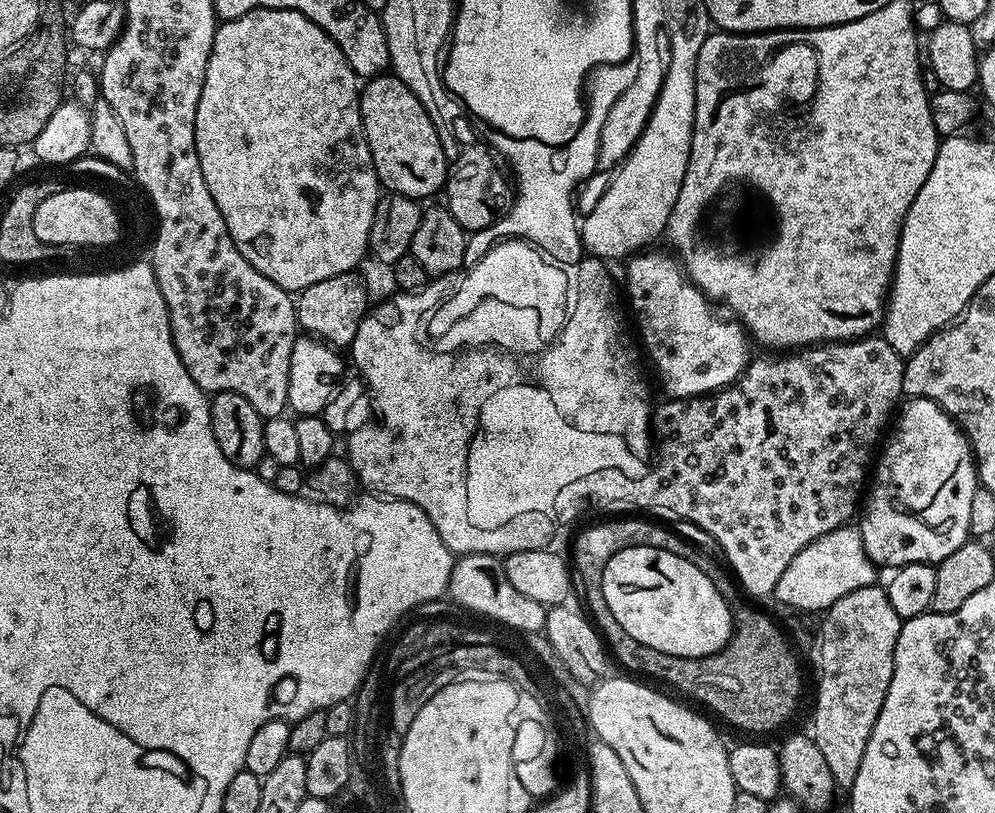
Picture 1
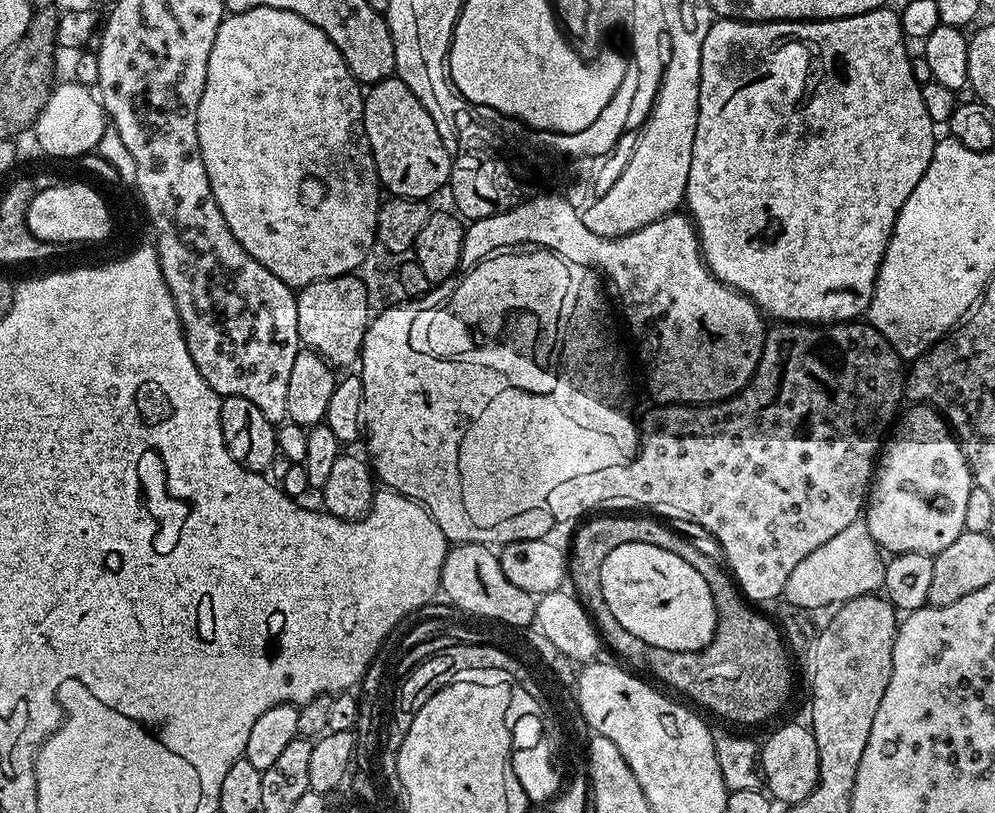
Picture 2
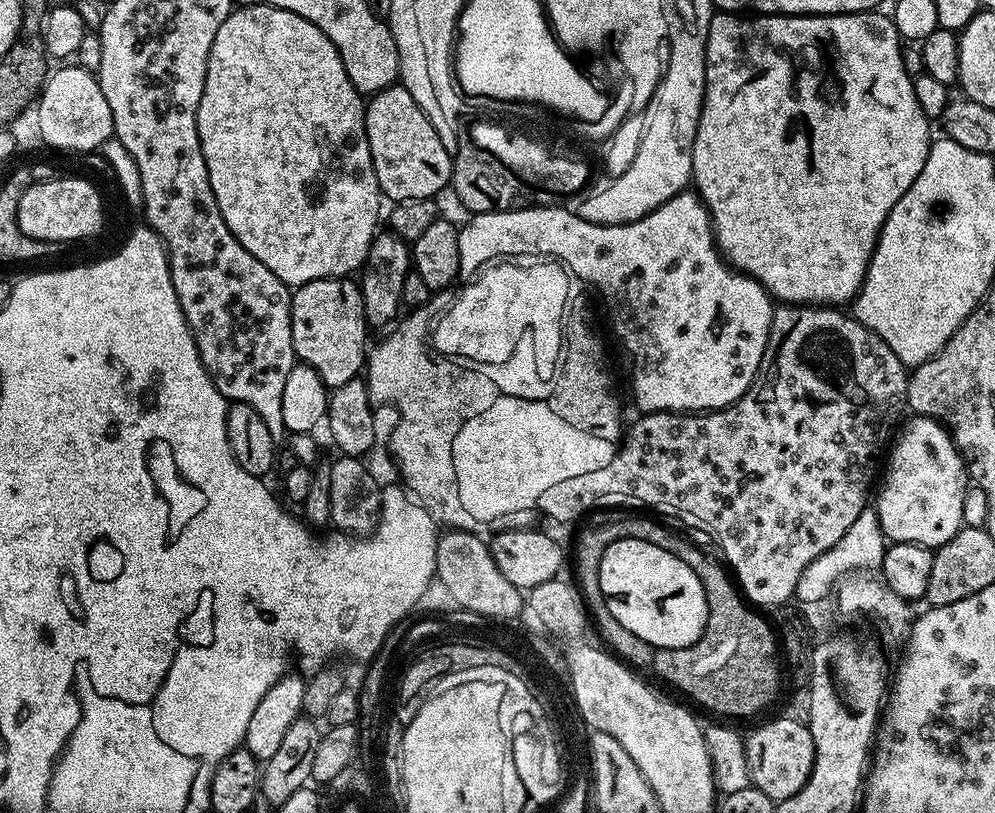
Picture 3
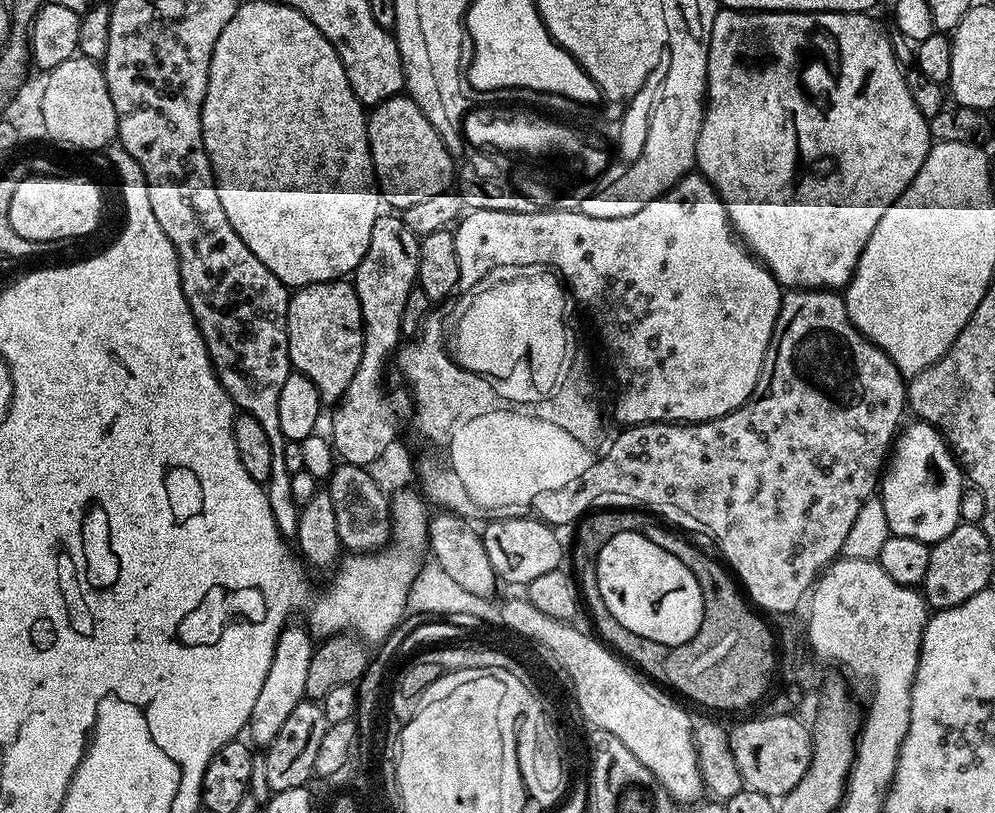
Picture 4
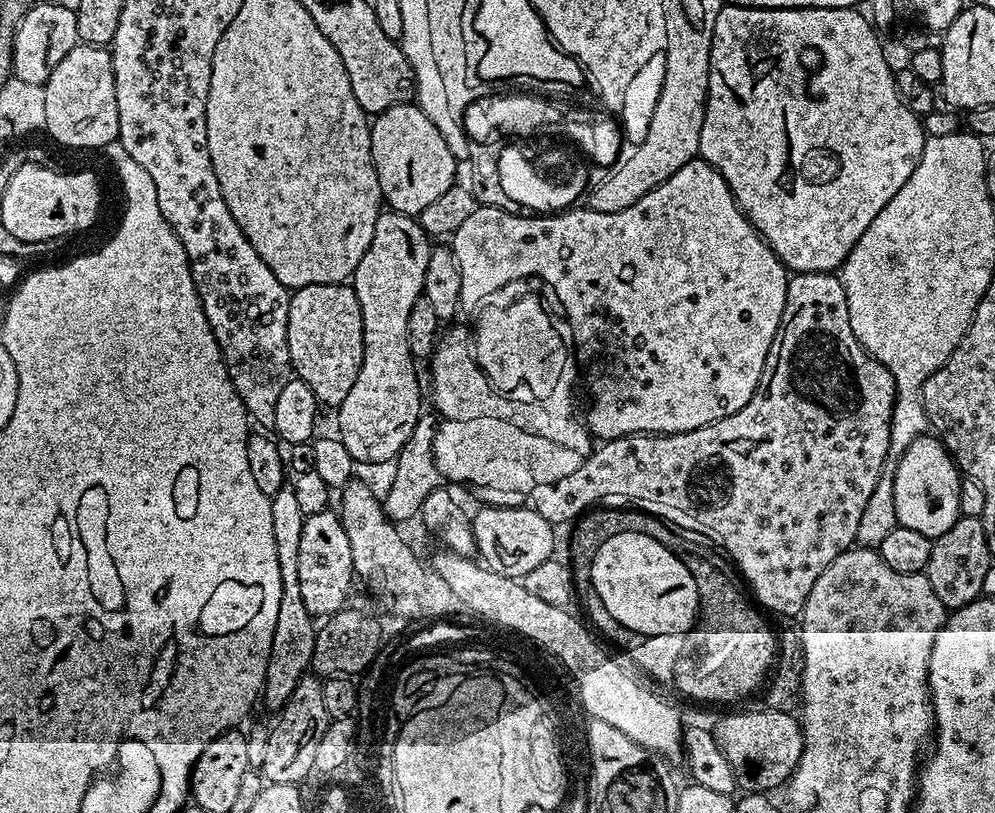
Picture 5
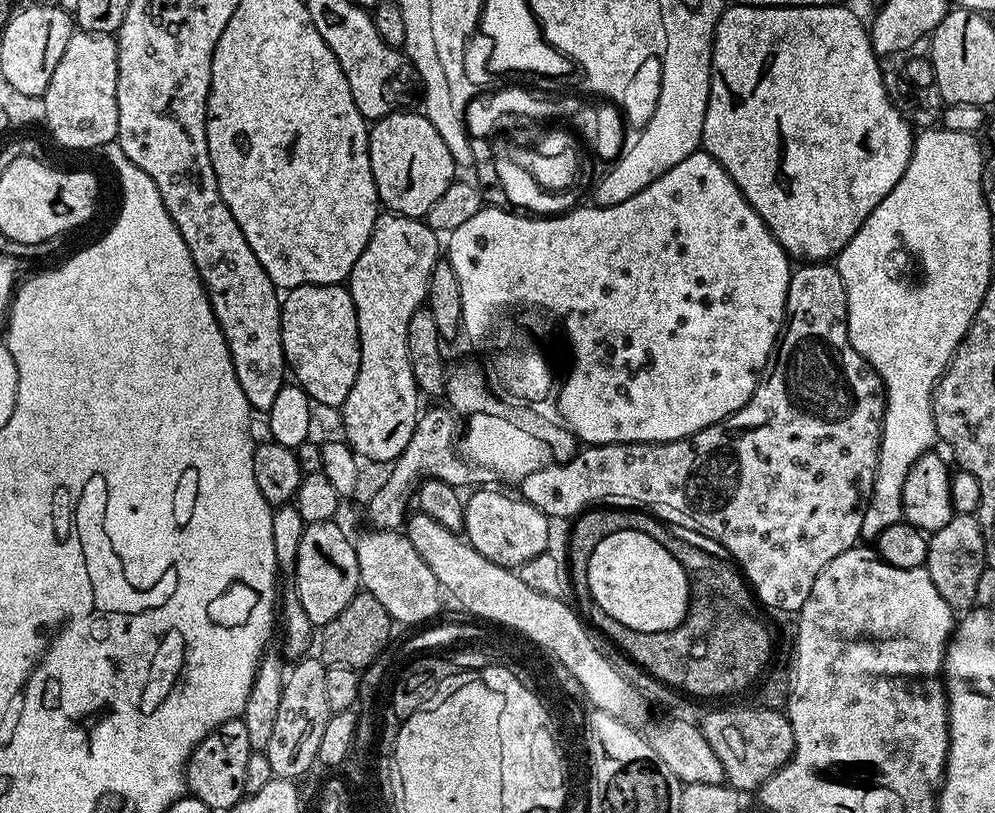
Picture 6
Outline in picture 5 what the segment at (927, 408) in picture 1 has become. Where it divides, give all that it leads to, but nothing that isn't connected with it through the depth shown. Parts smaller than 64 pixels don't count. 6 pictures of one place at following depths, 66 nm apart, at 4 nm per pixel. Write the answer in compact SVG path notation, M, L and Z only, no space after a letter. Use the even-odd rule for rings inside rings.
M935 435L919 436L895 461L896 472L891 473L894 494L894 514L899 527L915 530L935 538L946 534L950 526L961 517L958 494L962 483L962 473L956 461Z

